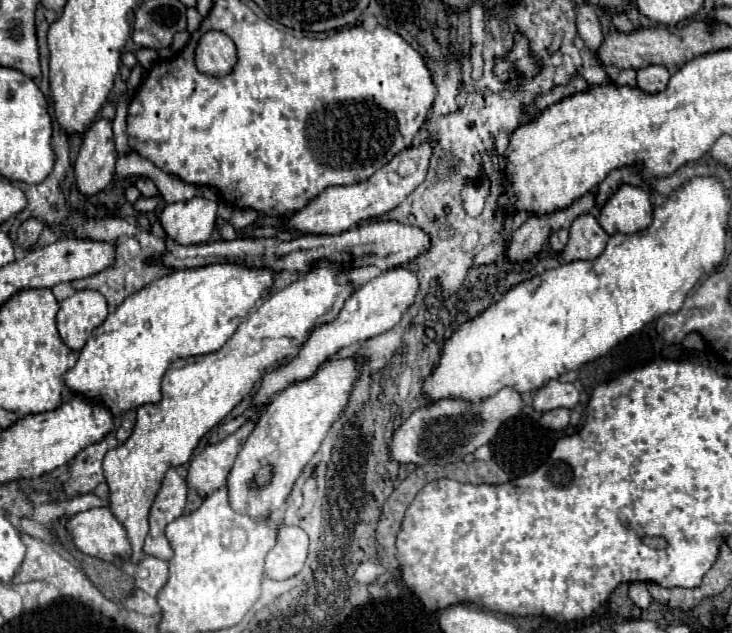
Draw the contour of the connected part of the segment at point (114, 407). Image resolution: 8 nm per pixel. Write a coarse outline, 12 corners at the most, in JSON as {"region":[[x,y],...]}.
{"region":[[214,262],[128,296],[62,378],[116,416],[220,350],[278,270]]}

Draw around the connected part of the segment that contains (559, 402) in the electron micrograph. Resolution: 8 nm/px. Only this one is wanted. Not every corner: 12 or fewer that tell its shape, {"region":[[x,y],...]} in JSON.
{"region":[[550,380],[534,396],[534,410],[574,408],[574,384]]}

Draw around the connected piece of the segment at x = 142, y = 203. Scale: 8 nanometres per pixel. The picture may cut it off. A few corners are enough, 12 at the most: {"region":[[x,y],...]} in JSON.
{"region":[[157,196],[140,198],[134,208],[138,212],[154,212],[159,208]]}

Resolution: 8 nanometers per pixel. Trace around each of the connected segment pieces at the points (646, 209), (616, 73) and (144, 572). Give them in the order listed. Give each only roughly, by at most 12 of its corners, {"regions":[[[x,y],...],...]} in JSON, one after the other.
{"regions":[[[620,186],[600,208],[608,236],[652,222],[646,188]],[[608,68],[616,86],[636,88],[634,70]],[[144,556],[134,566],[140,590],[158,596],[168,582],[168,562]]]}

